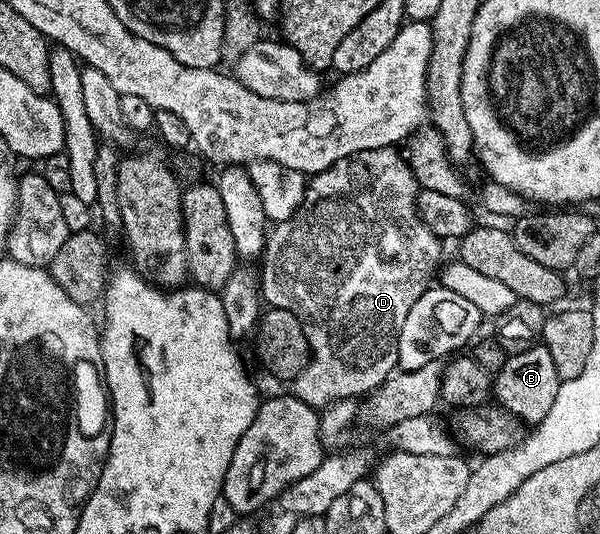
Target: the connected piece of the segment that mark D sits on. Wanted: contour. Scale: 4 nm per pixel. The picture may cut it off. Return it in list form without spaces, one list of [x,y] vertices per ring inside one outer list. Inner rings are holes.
[[[386,146],[385,148],[373,148],[369,152],[357,152],[345,160],[337,160],[337,164],[333,164],[325,172],[314,175],[308,181],[307,195],[301,204],[301,208],[297,208],[297,212],[293,216],[289,216],[289,220],[278,223],[268,233],[267,244],[263,247],[261,255],[261,263],[263,262],[261,298],[268,307],[293,312],[293,316],[297,316],[301,328],[305,328],[305,340],[309,340],[311,359],[307,362],[304,370],[293,379],[293,386],[295,386],[293,387],[293,393],[305,404],[316,408],[326,408],[332,402],[354,399],[356,397],[354,394],[366,396],[371,391],[376,390],[386,378],[396,373],[398,367],[398,336],[401,335],[401,326],[405,321],[405,316],[409,315],[409,310],[413,304],[416,304],[418,298],[432,285],[433,279],[441,266],[439,257],[443,254],[444,243],[436,234],[429,232],[429,228],[417,212],[415,202],[419,198],[420,189],[419,181],[411,171],[411,165],[396,147]]]

